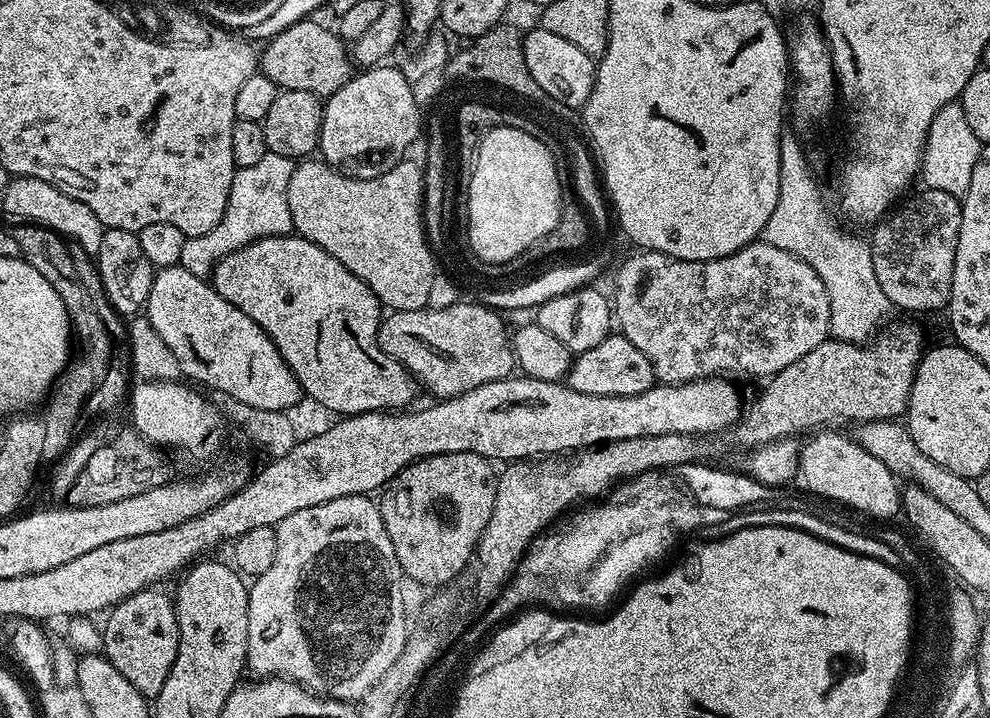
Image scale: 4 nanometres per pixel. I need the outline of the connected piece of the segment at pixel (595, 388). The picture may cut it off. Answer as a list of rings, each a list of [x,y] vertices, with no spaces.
[[[609,334],[598,346],[590,346],[590,350],[579,353],[572,361],[572,369],[567,374],[566,383],[569,388],[582,394],[598,394],[599,396],[633,396],[650,390],[657,383],[654,366],[634,342],[630,342],[622,334]]]

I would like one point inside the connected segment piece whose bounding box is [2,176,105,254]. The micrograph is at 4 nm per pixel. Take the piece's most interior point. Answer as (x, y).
(40, 203)

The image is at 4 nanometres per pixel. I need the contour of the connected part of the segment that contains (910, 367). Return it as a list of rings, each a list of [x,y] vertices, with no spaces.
[[[890,324],[881,327],[871,342],[852,344],[849,340],[829,338],[814,346],[810,354],[802,354],[798,362],[790,362],[786,370],[765,383],[768,385],[760,397],[749,408],[747,405],[740,419],[727,429],[729,446],[760,448],[771,440],[799,437],[803,428],[819,429],[823,420],[865,422],[903,417],[926,343],[918,325]]]

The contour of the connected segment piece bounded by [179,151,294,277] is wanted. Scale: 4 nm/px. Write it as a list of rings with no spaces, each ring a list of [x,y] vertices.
[[[268,151],[266,158],[262,158],[254,166],[237,168],[222,222],[218,222],[218,226],[214,226],[214,230],[206,234],[185,239],[179,267],[190,270],[195,276],[207,277],[223,256],[260,239],[261,236],[289,235],[293,226],[288,205],[288,187],[293,167],[293,157]]]

